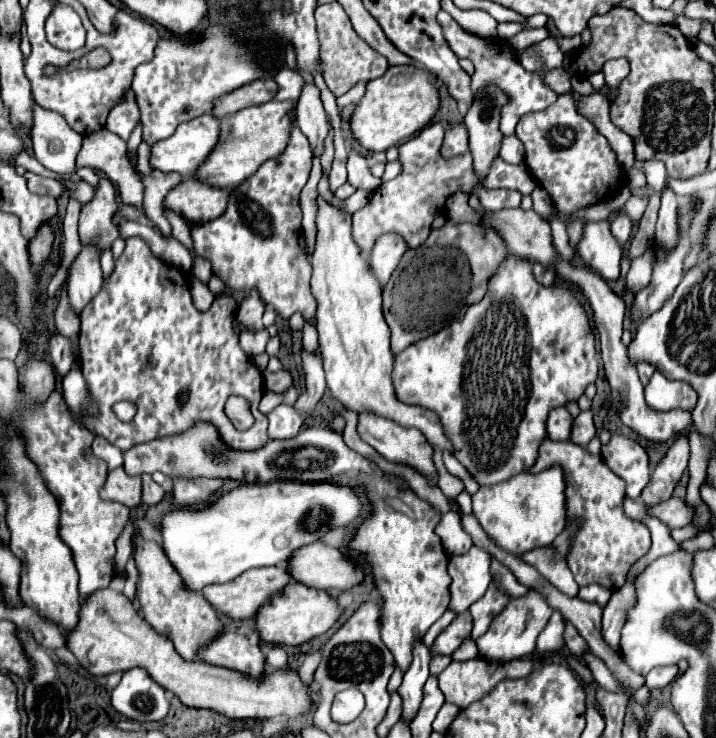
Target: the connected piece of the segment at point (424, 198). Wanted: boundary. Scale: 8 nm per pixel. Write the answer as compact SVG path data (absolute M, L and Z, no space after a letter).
M433 122L425 126L419 134L415 134L411 140L399 144L399 162L401 162L401 174L395 176L389 182L383 182L375 192L369 194L369 202L353 214L353 238L359 248L363 248L363 236L381 236L387 232L395 232L403 236L407 248L417 248L423 244L431 232L431 222L443 214L445 200L453 192L465 192L471 194L473 188L513 188L521 194L531 194L537 186L531 174L527 172L525 164L513 166L503 162L501 156L495 158L495 164L491 164L491 172L487 172L485 178L475 176L473 158L471 154L463 154L451 160L445 160L439 154L443 142L443 126Z

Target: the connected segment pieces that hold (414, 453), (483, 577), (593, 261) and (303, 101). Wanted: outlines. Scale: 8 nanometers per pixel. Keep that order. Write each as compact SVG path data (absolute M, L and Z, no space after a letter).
M359 414L359 436L371 444L385 460L393 462L393 464L401 464L401 466L411 466L415 468L421 476L431 476L431 480L435 480L437 484L437 468L433 462L433 446L427 442L427 438L417 430L417 428L401 428L399 424L385 420L381 416L375 414Z
M471 548L465 554L453 556L449 562L451 576L451 604L449 608L457 614L469 610L469 606L483 596L489 586L489 554L481 548Z
M609 220L587 222L577 252L581 260L589 268L597 270L597 274L601 274L605 280L619 278L619 262L621 262L623 248L613 238L609 230Z
M313 82L303 84L303 92L297 98L295 104L295 116L301 132L309 138L311 148L321 154L323 152L323 140L327 136L327 120L325 120L325 108L319 98L319 88Z

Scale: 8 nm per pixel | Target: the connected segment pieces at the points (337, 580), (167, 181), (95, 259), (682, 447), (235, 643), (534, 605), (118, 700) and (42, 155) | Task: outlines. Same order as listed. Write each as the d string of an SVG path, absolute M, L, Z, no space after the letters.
M323 542L299 548L299 552L287 560L287 570L291 570L291 578L301 584L331 592L349 590L363 580L357 566L339 548Z
M127 152L127 158L145 185L143 210L145 210L147 218L163 232L163 236L171 236L171 226L163 214L161 202L163 202L163 196L171 188L175 188L183 178L175 172L153 172L153 170L151 170L150 175L144 176L137 170L137 156L133 152Z
M83 246L81 254L75 258L71 272L69 272L69 302L71 308L79 314L85 304L99 292L103 286L101 268L99 268L99 254L91 246Z
M679 438L653 470L649 484L641 492L641 502L645 506L655 506L663 500L669 500L675 484L681 480L681 474L687 468L687 460L689 460L687 438Z
M225 630L215 642L199 652L199 658L211 666L223 666L247 674L249 678L263 678L265 658L259 646L249 644L245 636Z
M531 588L525 596L511 600L493 618L489 630L481 638L477 638L479 654L483 658L491 660L491 662L507 662L507 660L513 660L513 658L527 658L529 654L533 654L535 640L537 640L539 632L547 626L551 612L555 612L555 608L551 608L547 604L547 598L543 596L543 592L539 592L537 588Z
M131 668L111 692L113 708L135 722L161 720L169 712L169 696L143 668Z
M33 104L31 140L35 158L47 170L57 174L75 172L75 158L81 148L83 136L75 134L59 114Z

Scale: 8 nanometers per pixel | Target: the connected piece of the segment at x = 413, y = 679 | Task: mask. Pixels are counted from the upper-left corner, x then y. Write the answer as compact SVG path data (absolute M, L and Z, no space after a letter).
M419 640L419 644L415 644L411 668L407 668L403 682L397 690L403 698L403 716L407 720L413 720L419 710L423 698L423 684L429 678L429 660L431 660L429 648L423 644L423 640Z

